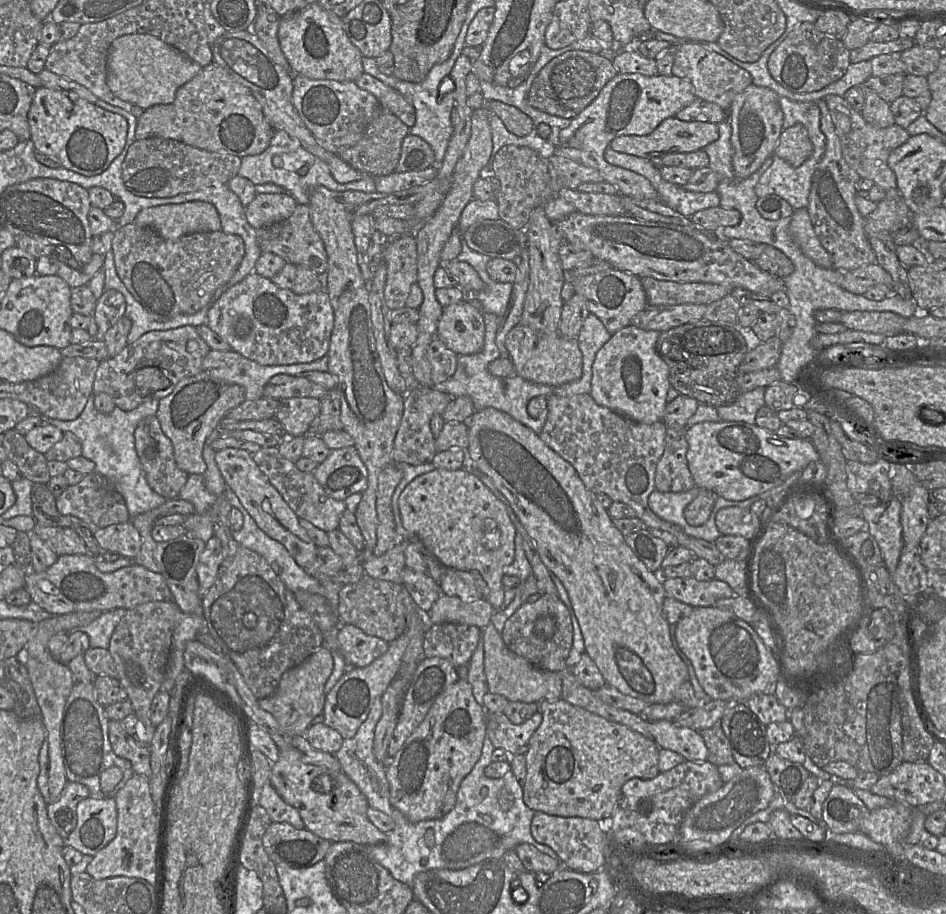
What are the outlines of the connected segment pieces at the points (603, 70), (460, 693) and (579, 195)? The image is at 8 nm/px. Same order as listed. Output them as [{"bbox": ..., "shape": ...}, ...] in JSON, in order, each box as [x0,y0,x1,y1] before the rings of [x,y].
[{"bbox":[527,50,618,119],"shape":[[[570,50],[553,58],[540,70],[531,84],[527,102],[531,107],[547,114],[573,119],[618,73],[613,63],[600,54]]]},{"bbox":[387,679,486,823],"shape":[[[459,679],[436,699],[424,720],[389,760],[387,780],[391,804],[411,823],[442,818],[454,808],[462,780],[481,756],[486,737],[486,713],[485,707],[476,702],[471,684],[467,679]]]},{"bbox":[556,187,626,215],"shape":[[[561,187],[556,194],[573,204],[577,211],[588,215],[626,215],[621,194],[586,193]]]}]

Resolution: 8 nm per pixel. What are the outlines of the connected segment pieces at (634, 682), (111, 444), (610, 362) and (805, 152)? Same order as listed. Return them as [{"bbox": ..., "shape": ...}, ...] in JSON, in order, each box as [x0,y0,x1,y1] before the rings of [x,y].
[{"bbox":[463,407,690,704],"shape":[[[487,407],[481,411],[475,411],[463,423],[467,424],[469,435],[467,453],[474,466],[489,476],[496,487],[508,499],[515,514],[527,530],[529,536],[533,539],[542,562],[548,568],[550,574],[555,574],[561,580],[567,590],[584,639],[585,652],[597,665],[606,681],[606,685],[613,686],[621,693],[641,699],[649,704],[667,704],[674,701],[679,687],[685,681],[690,680],[686,664],[673,648],[669,632],[670,624],[663,612],[663,602],[666,597],[663,582],[668,578],[658,576],[646,567],[646,565],[628,546],[624,535],[614,525],[612,517],[608,514],[607,509],[603,507],[601,502],[597,499],[597,494],[584,485],[573,465],[546,445],[539,435],[532,429],[516,421],[507,413],[493,407]]]},{"bbox":[30,394,166,518],"shape":[[[94,394],[89,395],[84,410],[74,420],[62,421],[43,416],[38,410],[30,407],[30,414],[37,413],[43,423],[49,423],[59,428],[63,433],[72,432],[82,445],[82,456],[95,463],[95,471],[105,476],[117,492],[123,497],[130,518],[159,507],[166,499],[154,492],[147,483],[144,471],[135,448],[134,432],[138,424],[149,416],[156,416],[159,400],[152,397],[136,409],[123,411],[115,407],[109,414],[96,410]]]},{"bbox":[590,324,672,424],"shape":[[[630,324],[612,334],[610,340],[597,352],[592,365],[590,395],[598,405],[607,407],[639,423],[652,424],[663,421],[667,405],[666,397],[672,385],[669,366],[656,351],[660,333],[643,330]]]},{"bbox":[773,124,813,167],"shape":[[[795,124],[782,130],[773,155],[785,160],[793,167],[799,167],[812,153],[813,144],[807,128],[802,124]]]}]

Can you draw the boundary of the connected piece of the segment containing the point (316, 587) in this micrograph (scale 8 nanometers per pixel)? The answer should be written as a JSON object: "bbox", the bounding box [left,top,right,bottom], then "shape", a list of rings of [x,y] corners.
{"bbox":[224,487,342,613],"shape":[[[226,487],[224,489],[224,494],[227,497],[228,502],[232,507],[237,508],[243,516],[243,526],[239,531],[233,531],[232,536],[233,538],[245,548],[248,548],[260,556],[262,556],[267,563],[273,568],[273,570],[277,573],[279,579],[283,582],[285,587],[292,592],[298,590],[304,590],[309,593],[319,594],[325,597],[328,600],[329,605],[331,608],[338,613],[338,594],[339,590],[342,586],[338,586],[335,582],[319,582],[315,578],[308,575],[292,558],[289,554],[287,549],[278,541],[269,537],[265,532],[263,532],[253,518],[248,514],[246,509],[241,504],[238,497],[235,493]]]}

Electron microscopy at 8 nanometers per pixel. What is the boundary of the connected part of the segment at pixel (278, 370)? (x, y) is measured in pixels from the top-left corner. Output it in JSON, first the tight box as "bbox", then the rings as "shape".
{"bbox":[207,354,328,400],"shape":[[[328,354],[310,363],[292,365],[259,365],[257,362],[242,356],[232,366],[207,370],[214,377],[228,384],[237,384],[244,387],[245,400],[256,400],[263,397],[265,385],[275,375],[295,376],[307,371],[328,371]]]}

